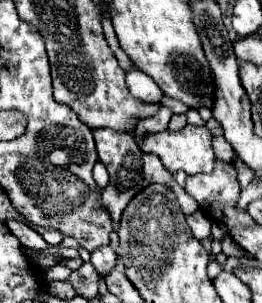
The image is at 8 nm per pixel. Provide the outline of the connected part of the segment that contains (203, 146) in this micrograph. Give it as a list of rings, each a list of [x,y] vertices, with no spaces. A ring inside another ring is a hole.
[[[186,125],[178,133],[162,131],[146,135],[140,143],[140,149],[158,155],[162,165],[170,173],[212,173],[216,163],[216,155],[212,149],[212,133],[206,127],[196,125]]]

